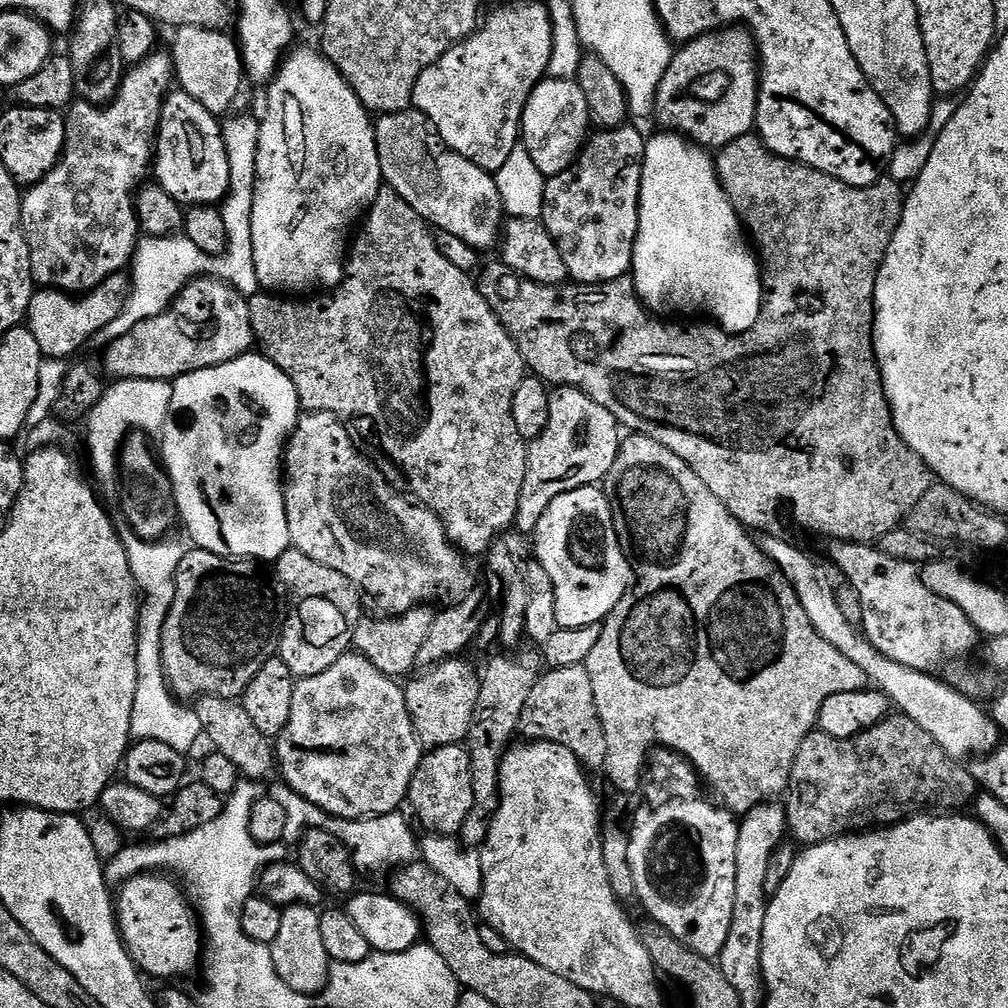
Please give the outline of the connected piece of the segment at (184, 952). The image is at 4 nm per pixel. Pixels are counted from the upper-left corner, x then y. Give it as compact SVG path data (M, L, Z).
M145 874L123 881L119 888L120 896L118 892L114 900L116 922L120 937L124 939L124 946L141 973L148 975L149 972L150 975L164 980L160 982L172 982L175 981L172 980L175 976L188 976L195 968L197 971L202 960L202 929L197 913L182 891L181 885L164 874Z

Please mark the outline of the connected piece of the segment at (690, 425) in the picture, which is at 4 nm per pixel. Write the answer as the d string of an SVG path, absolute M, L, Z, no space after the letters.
M749 134L742 138L734 138L734 142L730 142L725 148L721 148L715 153L714 159L716 161L716 177L720 180L720 185L726 194L726 198L732 203L737 216L739 216L741 225L746 229L747 235L750 237L751 243L758 253L758 263L762 269L764 298L760 305L758 322L754 322L754 326L750 330L733 334L731 332L725 332L723 328L712 322L680 322L684 324L667 324L667 322L664 321L667 319L657 318L645 308L644 303L642 303L639 296L636 295L636 281L632 279L631 275L626 275L622 278L614 278L614 282L602 282L601 284L577 284L575 282L568 282L561 286L558 284L539 284L533 280L523 279L515 274L503 274L504 276L496 277L492 272L482 273L483 271L481 271L478 276L478 287L480 292L483 296L488 297L488 304L492 308L492 313L499 318L502 322L502 326L510 334L510 338L518 346L527 371L531 373L531 375L540 377L540 379L549 386L568 385L577 388L578 391L585 392L594 402L598 402L599 405L610 410L620 426L626 425L627 420L632 416L632 421L629 422L627 431L637 436L654 438L654 442L662 442L662 446L666 446L666 450L674 450L674 454L678 454L678 458L682 458L682 462L686 462L686 466L690 466L690 470L694 470L694 474L698 474L698 478L702 478L702 482L706 482L706 486L710 486L710 491L714 493L714 498L721 500L726 506L726 510L730 510L732 517L735 518L739 524L744 525L745 529L771 529L768 527L775 522L776 511L779 510L780 504L785 504L785 506L792 511L793 518L808 532L817 532L820 536L829 536L829 541L832 542L875 545L883 536L890 534L890 530L901 527L901 525L907 521L910 510L914 510L914 506L918 506L922 494L926 494L926 490L930 490L930 486L934 482L932 471L924 465L922 458L918 458L918 454L914 454L914 450L908 448L908 443L898 434L896 424L892 421L892 407L888 404L888 399L884 393L884 383L882 382L880 367L876 361L876 342L874 339L874 329L876 326L876 283L878 282L878 274L880 273L882 262L890 250L890 242L894 238L894 234L900 225L900 219L904 213L904 202L906 197L902 194L900 183L891 178L881 178L877 184L871 184L865 188L855 188L846 182L842 182L838 178L834 178L830 174L819 172L810 166L801 164L799 160L787 160L781 156L775 156L772 151L761 142L759 135L756 134Z

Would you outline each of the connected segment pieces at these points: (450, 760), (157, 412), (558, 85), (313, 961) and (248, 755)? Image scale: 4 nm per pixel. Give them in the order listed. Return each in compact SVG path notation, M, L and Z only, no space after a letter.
M451 744L425 751L410 782L407 803L412 804L420 824L429 833L455 837L474 806L474 778L470 778L470 754L464 744Z
M117 380L105 391L104 396L98 402L98 406L94 406L94 410L89 416L86 417L86 425L88 424L88 456L92 459L92 468L100 476L108 476L117 471L118 468L118 436L116 440L116 428L128 428L124 430L135 430L145 434L153 434L152 432L159 433L163 429L166 418L168 417L168 411L170 410L170 398L172 397L172 384L166 380Z
M545 78L532 89L524 107L524 121L520 124L522 147L534 158L534 166L543 176L557 176L575 162L589 139L590 121L586 94L575 80L553 80Z
M291 904L289 908L283 909L282 926L278 930L278 938L274 938L270 947L274 958L274 970L278 970L278 978L282 978L282 982L286 982L290 990L311 997L324 991L324 987L328 984L330 961L326 954L326 945L322 942L320 912L315 907L306 904Z
M202 696L195 701L194 711L198 714L198 725L208 735L211 746L217 753L225 755L237 768L241 777L263 781L263 776L274 772L274 744L269 737L254 726L250 714L246 714L243 703L223 700L217 696Z

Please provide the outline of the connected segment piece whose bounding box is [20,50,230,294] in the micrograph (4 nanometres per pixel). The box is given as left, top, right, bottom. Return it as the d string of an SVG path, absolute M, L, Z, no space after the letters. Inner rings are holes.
M156 50L125 73L119 93L111 103L94 105L78 100L70 104L64 116L66 142L59 162L53 172L42 178L40 184L27 189L20 201L20 226L30 250L32 278L41 289L85 294L111 275L123 273L131 265L132 255L142 239L135 197L148 174L152 160L152 137L157 128L154 180L164 188L166 194L170 194L181 206L216 206L227 196L230 163L223 140L223 125L215 113L206 110L183 90L175 90L164 102L166 92L172 86L174 73L171 55L167 51Z

